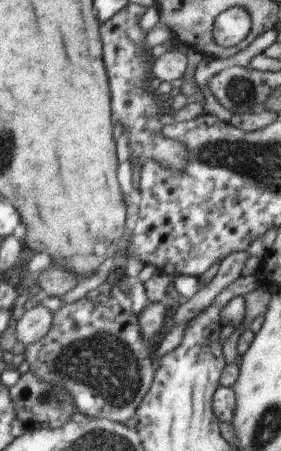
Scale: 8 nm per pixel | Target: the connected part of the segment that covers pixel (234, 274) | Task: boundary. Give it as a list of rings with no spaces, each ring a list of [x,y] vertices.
[[[239,251],[239,253],[231,253],[227,259],[223,259],[219,263],[219,269],[217,269],[217,275],[205,285],[201,287],[187,303],[183,303],[177,311],[175,311],[175,317],[173,317],[173,323],[181,323],[181,321],[191,321],[195,319],[197,315],[205,313],[211,303],[215,303],[215,297],[225,291],[225,287],[229,287],[231,283],[235,283],[239,277],[241,277],[241,269],[245,265],[245,261],[249,259],[251,255],[247,255],[245,251]]]

